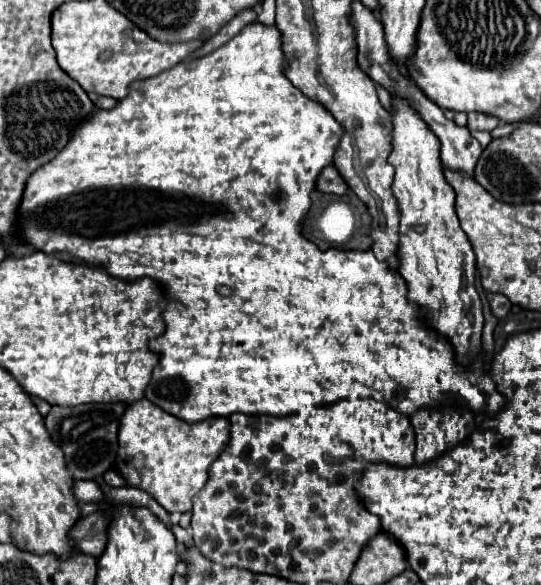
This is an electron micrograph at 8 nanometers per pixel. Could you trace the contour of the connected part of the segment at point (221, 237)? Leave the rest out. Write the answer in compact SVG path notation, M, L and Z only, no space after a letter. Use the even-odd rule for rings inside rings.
M259 21L243 27L229 43L221 45L217 51L201 57L201 59L191 59L191 61L183 61L183 63L177 63L175 67L155 75L155 77L149 77L149 79L143 79L143 81L137 81L137 83L131 83L131 89L129 89L129 95L121 101L117 101L117 105L109 111L95 111L75 133L73 137L69 139L69 143L63 147L63 151L59 151L59 155L55 159L51 159L49 163L45 163L43 167L39 167L37 171L33 171L33 175L29 175L29 179L25 181L25 189L23 189L23 199L19 203L19 211L17 211L17 239L35 247L37 251L43 251L47 255L57 255L59 259L65 259L65 261L73 261L73 263L91 263L91 265L101 265L103 269L107 269L107 273L111 277L117 277L117 279L125 279L125 281L135 281L135 279L141 279L141 277L151 277L155 279L165 293L165 299L167 299L167 305L163 309L163 321L165 321L165 333L163 336L150 341L149 349L153 353L159 355L159 367L153 369L153 375L151 375L151 383L147 385L145 389L145 399L149 399L151 403L155 403L157 407L161 407L163 411L175 415L177 419L183 419L185 423L197 423L197 421L203 421L203 419L209 419L209 417L229 417L231 413L247 413L247 415L253 415L253 413L263 413L263 415L291 415L291 413L297 413L305 407L317 407L317 405L327 405L327 403L335 403L339 399L383 399L385 403L391 403L391 407L403 411L405 415L411 415L415 413L419 407L435 407L439 405L441 401L443 403L449 403L451 399L455 399L457 403L467 403L467 407L471 407L473 411L481 411L485 401L487 401L487 415L495 415L501 407L503 407L503 397L499 397L499 391L493 383L493 379L489 377L489 373L483 369L483 361L481 357L475 361L475 367L471 367L471 371L463 371L463 367L455 367L455 361L451 359L451 349L449 349L449 343L447 339L439 339L435 337L435 331L427 331L427 323L423 323L419 319L419 311L415 311L415 307L407 301L407 285L405 281L401 279L399 273L393 273L383 267L383 263L379 263L375 259L375 255L371 255L371 251L341 251L341 249L327 249L327 251L321 251L317 245L313 245L311 241L307 241L303 235L301 235L301 219L305 217L305 213L309 211L311 207L311 191L315 191L315 175L319 175L319 171L327 165L331 165L331 159L333 159L333 153L335 153L335 147L339 143L343 135L343 127L331 117L331 113L315 103L313 99L307 99L301 95L301 91L297 87L293 87L289 83L289 79L283 75L283 53L281 53L281 35L279 35L279 29L277 27L267 27L267 25L261 25Z

